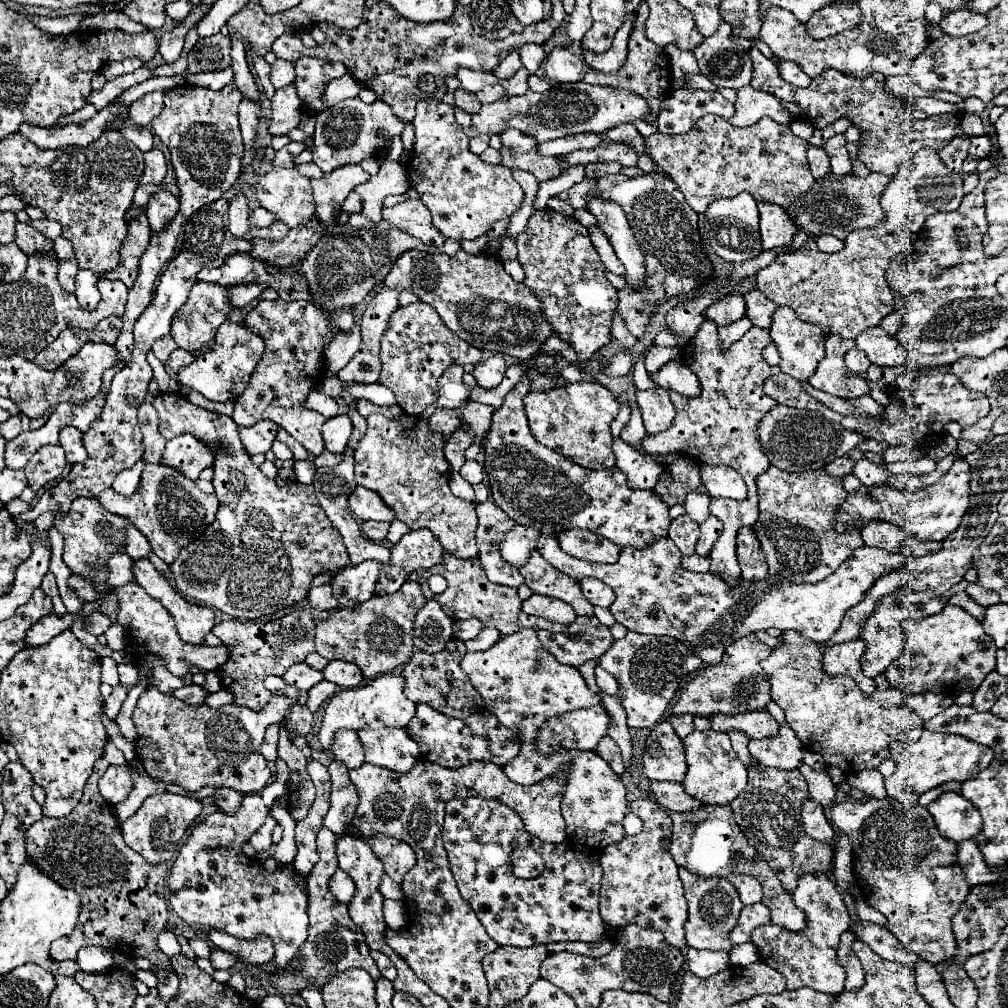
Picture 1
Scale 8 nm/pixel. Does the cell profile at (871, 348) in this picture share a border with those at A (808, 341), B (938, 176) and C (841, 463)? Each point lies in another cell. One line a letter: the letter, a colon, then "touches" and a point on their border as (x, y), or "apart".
A: apart
B: touches (865, 329)
C: apart

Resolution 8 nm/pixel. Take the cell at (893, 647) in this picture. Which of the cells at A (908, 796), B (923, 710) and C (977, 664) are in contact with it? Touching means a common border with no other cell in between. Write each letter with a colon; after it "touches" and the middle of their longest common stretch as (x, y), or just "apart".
A: apart
B: apart
C: touches (904, 634)

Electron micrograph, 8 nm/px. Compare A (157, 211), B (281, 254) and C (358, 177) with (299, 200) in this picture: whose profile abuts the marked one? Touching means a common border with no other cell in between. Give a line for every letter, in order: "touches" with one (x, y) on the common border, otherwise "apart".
A: apart
B: touches (303, 223)
C: touches (313, 196)

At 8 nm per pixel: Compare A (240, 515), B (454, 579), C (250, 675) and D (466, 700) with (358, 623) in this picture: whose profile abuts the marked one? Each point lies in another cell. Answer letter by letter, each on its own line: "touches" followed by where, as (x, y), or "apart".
A: apart
B: touches (420, 587)
C: touches (314, 636)
D: touches (409, 658)

